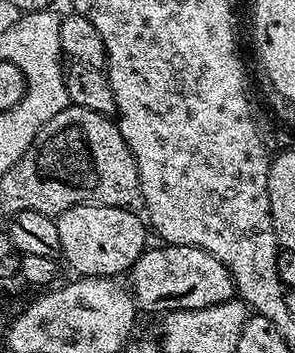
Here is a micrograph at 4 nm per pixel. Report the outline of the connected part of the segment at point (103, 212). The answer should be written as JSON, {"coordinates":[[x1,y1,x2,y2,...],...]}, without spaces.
{"coordinates":[[77,205,73,209,65,209,55,219,57,233,61,233,61,255,79,277,119,277,119,274,130,272,134,263,139,260,148,246,149,227,142,218,135,216,134,210,126,207,106,207,105,205]]}

